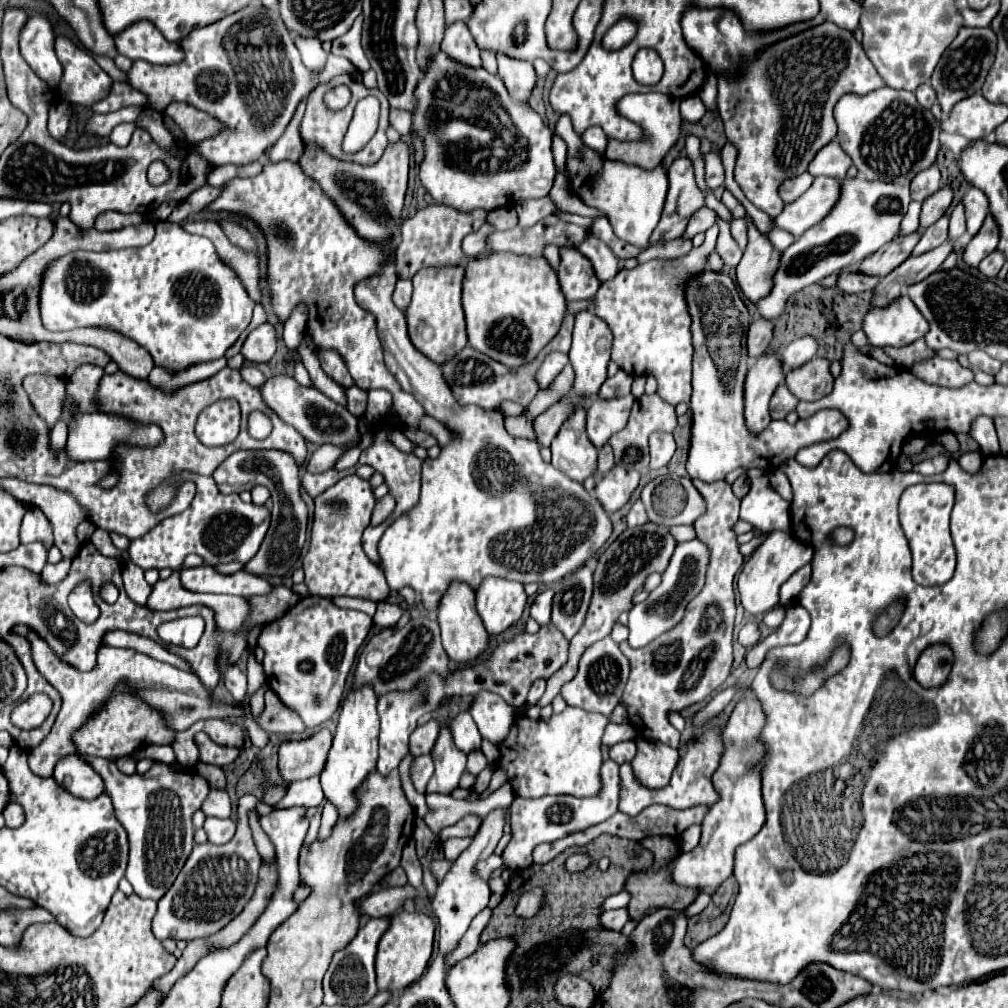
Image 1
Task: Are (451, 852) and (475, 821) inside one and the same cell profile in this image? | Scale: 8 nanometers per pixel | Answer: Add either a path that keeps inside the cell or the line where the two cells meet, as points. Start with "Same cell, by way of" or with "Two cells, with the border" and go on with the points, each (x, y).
Two cells, with the border (439, 844), (442, 843), (444, 840), (450, 839), (451, 837), (461, 837), (461, 839), (472, 838)

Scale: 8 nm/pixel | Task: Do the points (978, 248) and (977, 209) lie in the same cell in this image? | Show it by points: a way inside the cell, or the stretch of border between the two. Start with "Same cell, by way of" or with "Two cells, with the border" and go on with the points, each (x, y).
Two cells, with the border (974, 236), (977, 235), (978, 230), (980, 230), (980, 228), (982, 227), (982, 224), (984, 223), (984, 220), (986, 219), (986, 216), (989, 213)

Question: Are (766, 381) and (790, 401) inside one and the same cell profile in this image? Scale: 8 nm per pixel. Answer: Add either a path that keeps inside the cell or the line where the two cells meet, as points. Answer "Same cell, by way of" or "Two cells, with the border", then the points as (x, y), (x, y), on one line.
Two cells, with the border (771, 419), (769, 413), (770, 400), (772, 399), (772, 396), (774, 395), (776, 388), (778, 388), (778, 386), (784, 382)

